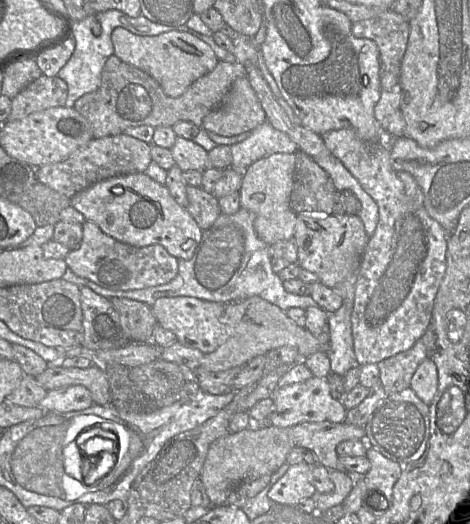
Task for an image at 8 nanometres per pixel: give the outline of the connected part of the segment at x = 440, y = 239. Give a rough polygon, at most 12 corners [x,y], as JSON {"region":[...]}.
{"region":[[321,136],[378,205],[351,312],[357,363],[429,328],[448,234],[385,136]]}

